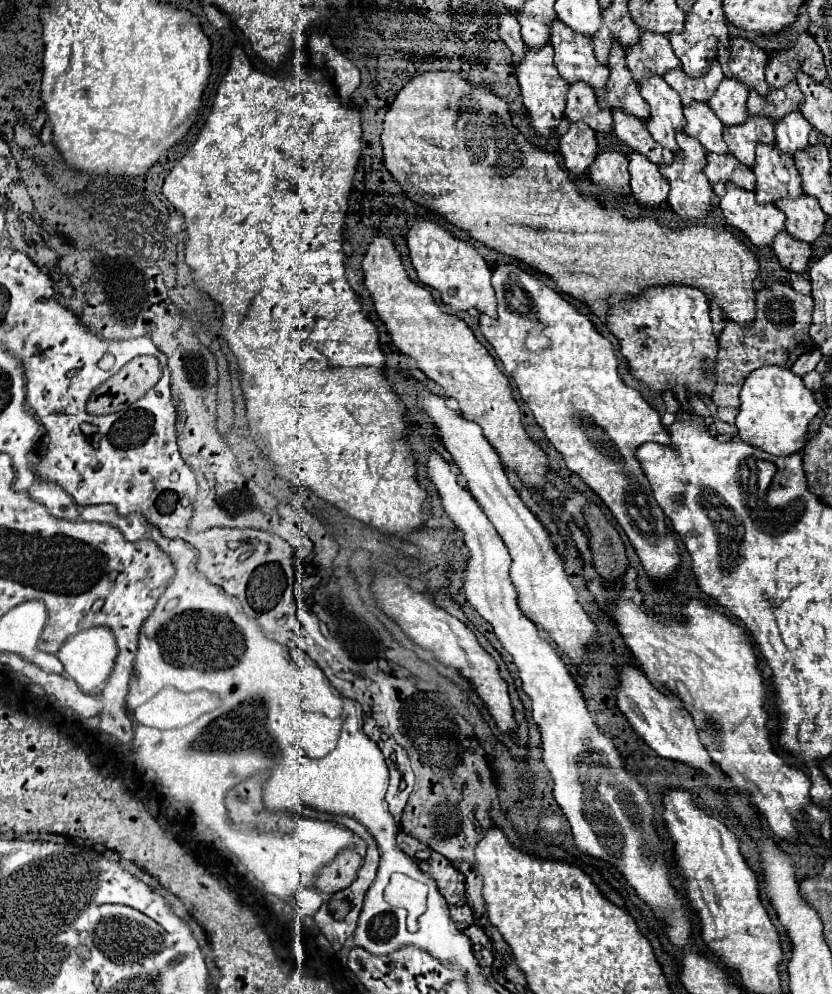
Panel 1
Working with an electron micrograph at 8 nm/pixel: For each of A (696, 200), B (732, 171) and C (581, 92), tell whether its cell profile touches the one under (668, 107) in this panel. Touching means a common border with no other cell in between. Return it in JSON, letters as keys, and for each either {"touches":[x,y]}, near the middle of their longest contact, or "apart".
{"A":{"touches":[677,142]},"B":"apart","C":"apart"}

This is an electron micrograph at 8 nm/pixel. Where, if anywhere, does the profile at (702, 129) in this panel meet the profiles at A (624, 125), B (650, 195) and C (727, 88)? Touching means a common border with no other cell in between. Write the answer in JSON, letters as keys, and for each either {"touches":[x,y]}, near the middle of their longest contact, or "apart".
{"A":"apart","B":"apart","C":{"touches":[715,115]}}

